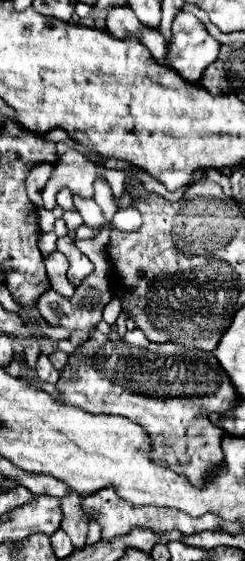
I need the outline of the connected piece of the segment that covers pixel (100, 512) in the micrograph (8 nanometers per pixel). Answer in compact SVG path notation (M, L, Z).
M102 488L94 494L84 496L82 510L90 512L90 516L94 516L94 520L100 524L104 540L124 536L136 526L146 528L144 506L132 506L116 492L110 492L110 488Z

